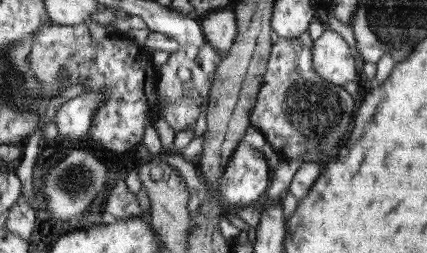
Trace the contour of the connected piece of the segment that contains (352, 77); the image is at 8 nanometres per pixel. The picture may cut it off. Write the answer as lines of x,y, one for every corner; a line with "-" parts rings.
329,26
314,40
313,65
329,83
345,87
349,82
361,80
349,45

